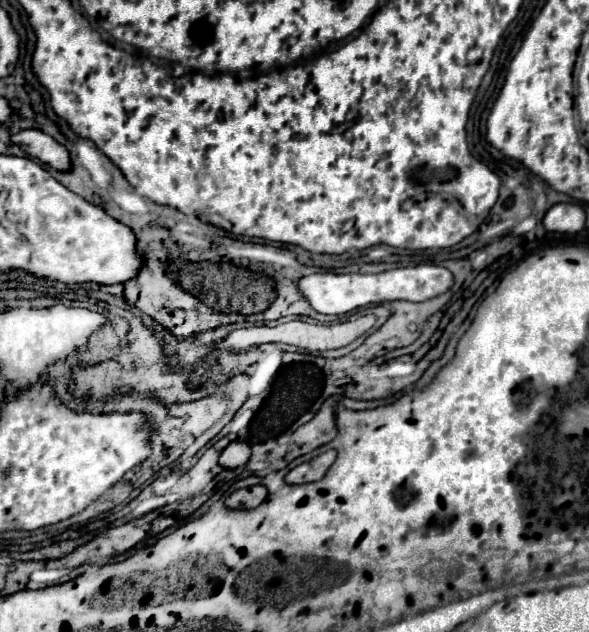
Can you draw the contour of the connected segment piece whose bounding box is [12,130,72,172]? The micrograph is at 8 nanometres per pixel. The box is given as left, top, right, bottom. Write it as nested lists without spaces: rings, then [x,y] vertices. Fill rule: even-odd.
[[[22,130],[12,134],[12,142],[18,144],[28,156],[38,158],[40,162],[52,166],[60,172],[72,170],[72,158],[66,146],[58,144],[52,136],[44,134],[42,130]]]

